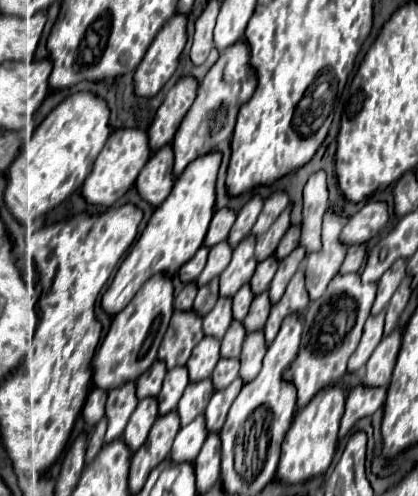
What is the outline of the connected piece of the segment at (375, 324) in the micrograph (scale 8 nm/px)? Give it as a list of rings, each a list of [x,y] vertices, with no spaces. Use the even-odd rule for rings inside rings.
[[[381,311],[377,315],[369,315],[365,329],[363,329],[363,337],[359,341],[359,347],[355,349],[355,353],[351,355],[351,359],[347,363],[349,373],[359,371],[367,363],[367,359],[371,357],[373,349],[377,347],[377,343],[383,337],[383,321],[385,321],[385,311]]]

